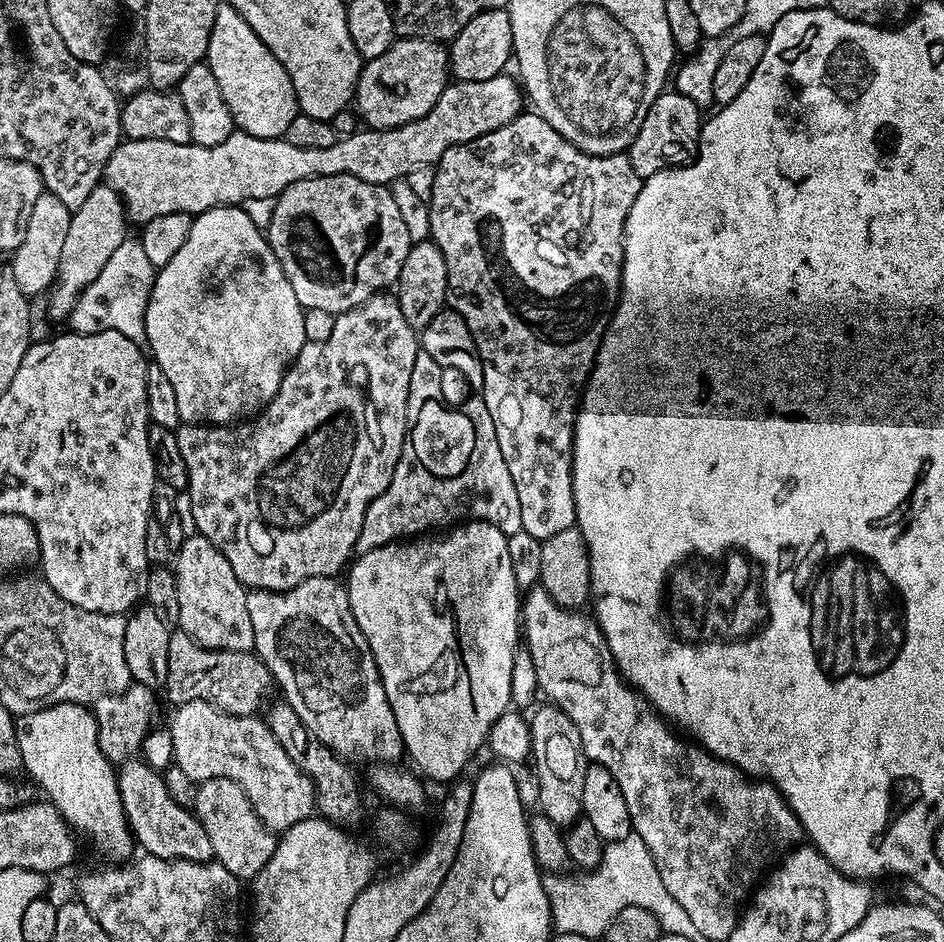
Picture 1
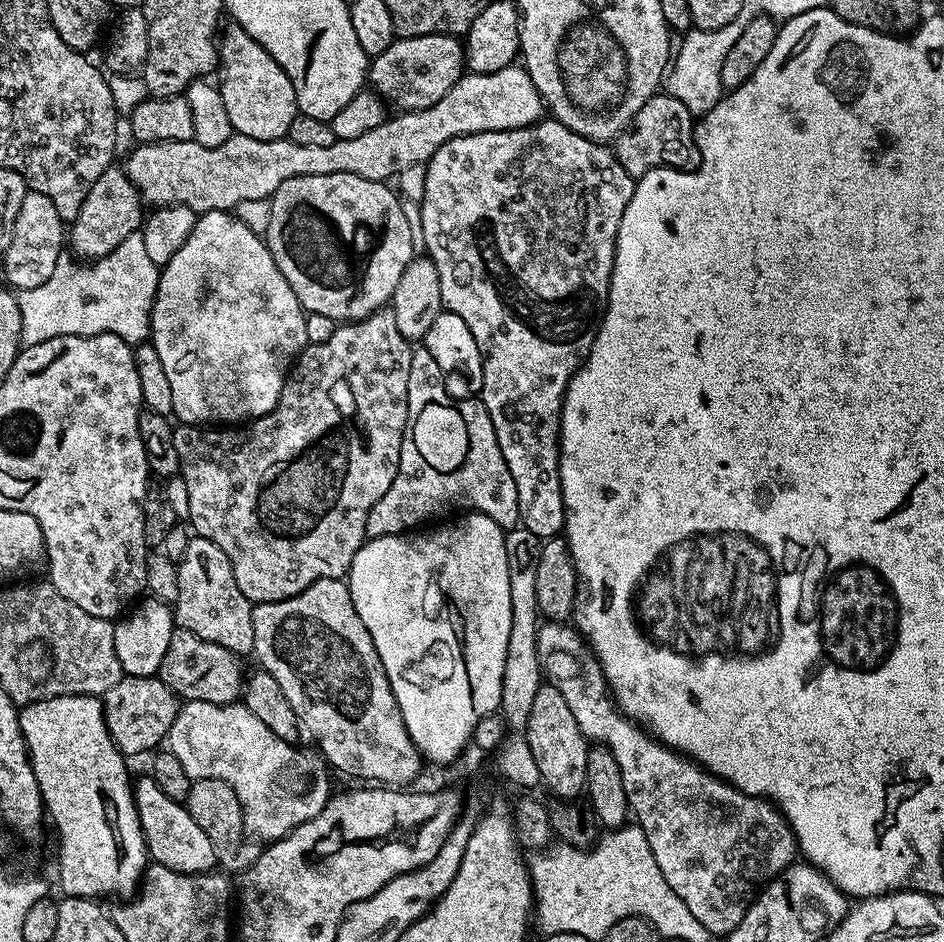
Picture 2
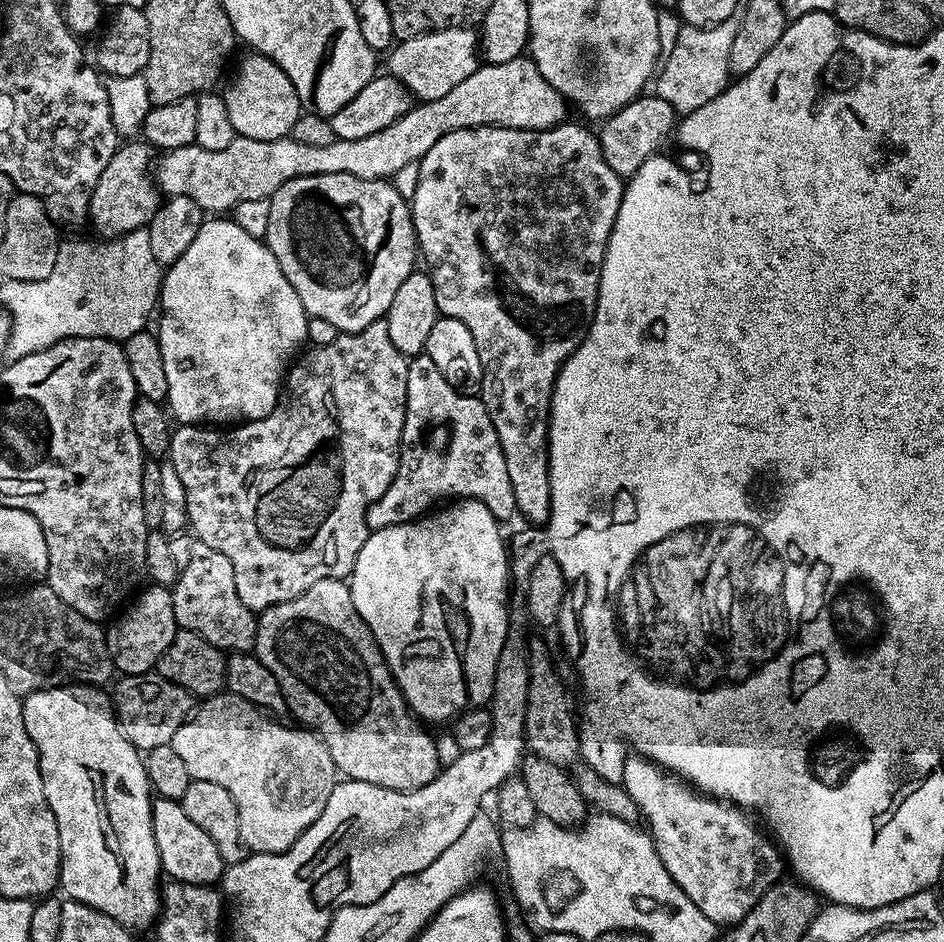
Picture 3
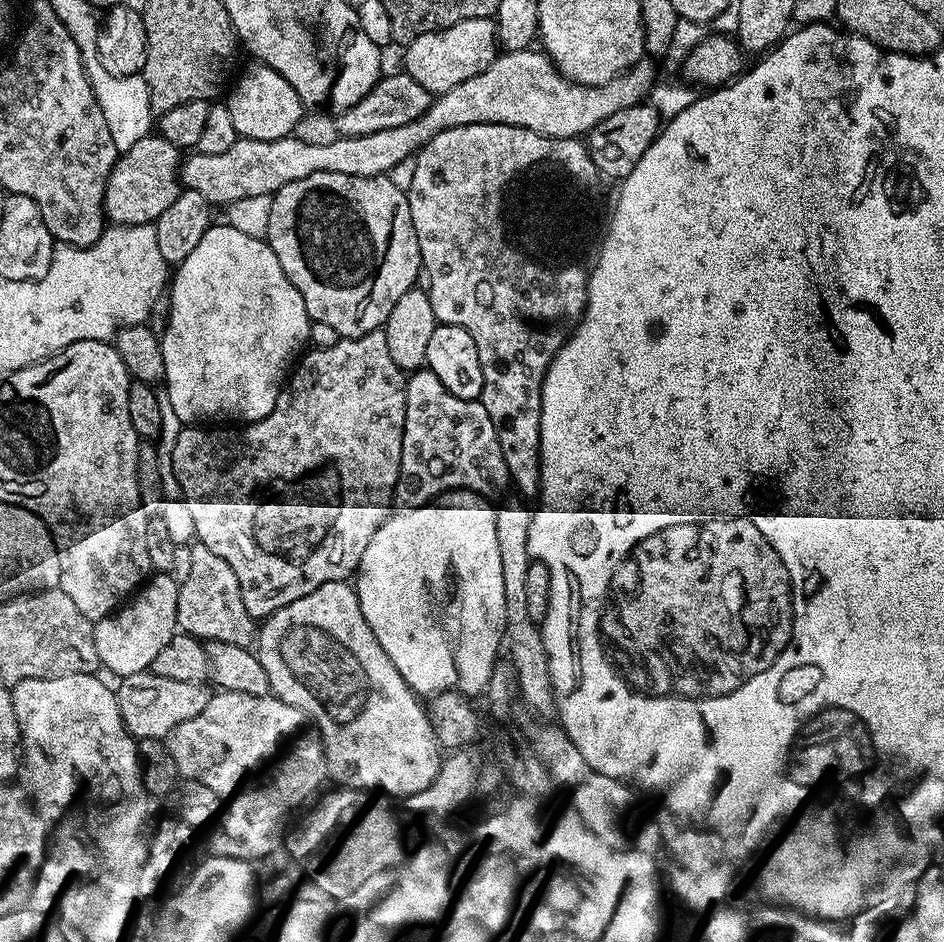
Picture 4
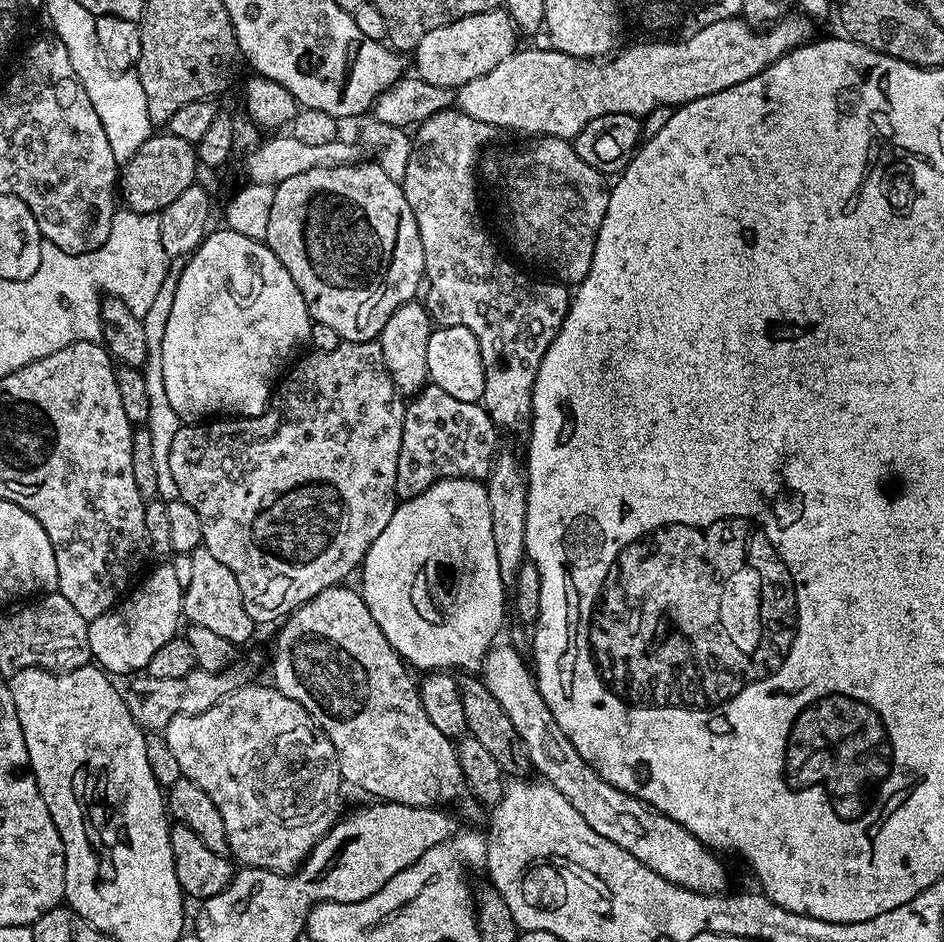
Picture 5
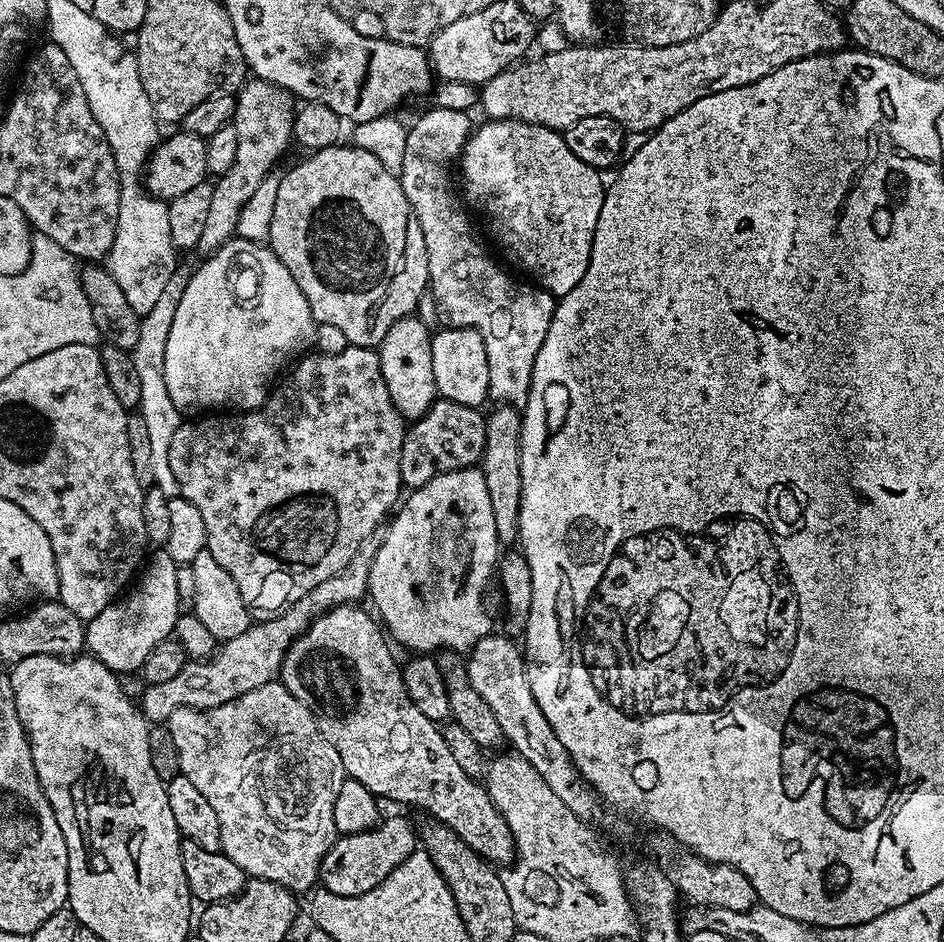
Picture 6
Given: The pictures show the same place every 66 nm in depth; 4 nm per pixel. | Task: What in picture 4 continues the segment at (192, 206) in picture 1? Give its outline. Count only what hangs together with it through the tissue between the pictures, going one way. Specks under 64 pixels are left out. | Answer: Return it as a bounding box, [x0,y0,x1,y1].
[180,48,658,206]

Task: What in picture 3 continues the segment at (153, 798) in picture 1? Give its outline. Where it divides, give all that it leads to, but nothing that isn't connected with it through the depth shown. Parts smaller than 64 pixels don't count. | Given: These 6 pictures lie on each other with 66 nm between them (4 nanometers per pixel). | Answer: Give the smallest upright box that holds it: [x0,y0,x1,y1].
[152,798,226,886]

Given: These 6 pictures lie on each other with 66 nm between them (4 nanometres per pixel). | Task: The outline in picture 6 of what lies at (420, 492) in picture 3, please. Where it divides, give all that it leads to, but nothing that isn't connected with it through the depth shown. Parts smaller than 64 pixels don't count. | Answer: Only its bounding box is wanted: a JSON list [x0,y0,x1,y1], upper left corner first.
[400,398,485,490]

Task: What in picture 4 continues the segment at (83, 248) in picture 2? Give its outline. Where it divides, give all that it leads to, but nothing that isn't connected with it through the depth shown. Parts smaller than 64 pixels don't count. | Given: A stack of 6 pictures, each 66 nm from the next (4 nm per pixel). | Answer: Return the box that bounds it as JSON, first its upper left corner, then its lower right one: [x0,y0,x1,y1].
[104,134,182,225]

